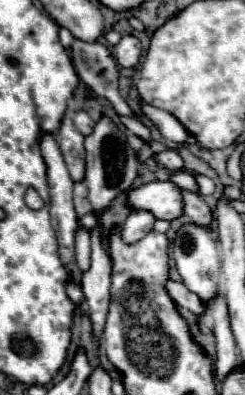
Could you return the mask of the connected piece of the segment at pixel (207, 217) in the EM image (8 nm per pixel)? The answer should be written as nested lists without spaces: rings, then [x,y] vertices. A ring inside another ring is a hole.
[[[182,189],[182,201],[184,201],[184,213],[194,223],[198,223],[198,225],[210,225],[212,223],[212,211],[198,193]]]

